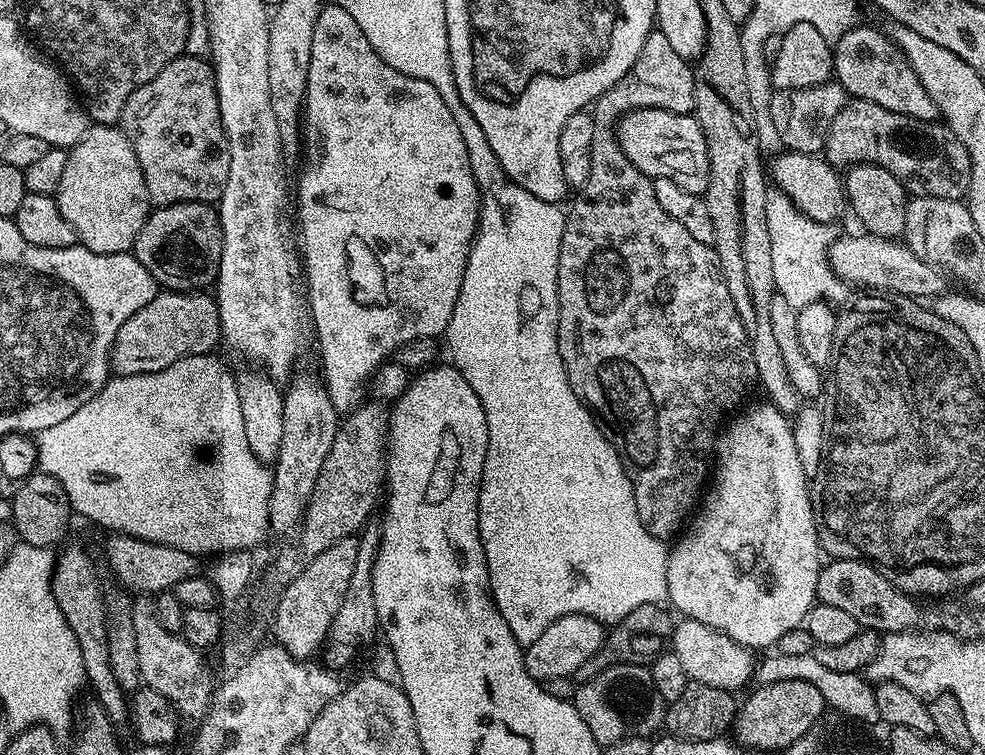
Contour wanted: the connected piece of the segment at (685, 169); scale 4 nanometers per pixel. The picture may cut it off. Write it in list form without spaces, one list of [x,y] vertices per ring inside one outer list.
[[[639,108],[621,116],[615,129],[622,154],[645,178],[670,178],[682,190],[703,196],[710,182],[710,154],[695,115],[683,116],[661,108]]]

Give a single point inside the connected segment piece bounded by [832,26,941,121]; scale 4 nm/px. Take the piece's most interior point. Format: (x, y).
(870, 66)

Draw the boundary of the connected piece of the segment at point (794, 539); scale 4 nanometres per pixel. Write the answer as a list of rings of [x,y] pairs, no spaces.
[[[770,402],[763,403],[757,408],[750,409],[749,412],[741,411],[739,413],[740,420],[734,421],[732,428],[725,427],[723,429],[714,449],[714,475],[711,477],[710,487],[707,489],[698,511],[691,517],[686,531],[675,541],[675,543],[677,542],[676,549],[673,547],[669,551],[668,569],[666,570],[668,600],[671,603],[676,603],[675,611],[677,613],[679,613],[678,611],[684,612],[680,614],[689,620],[701,620],[711,628],[717,628],[719,632],[731,636],[736,644],[745,645],[752,650],[757,650],[756,648],[762,647],[763,644],[776,644],[779,642],[780,636],[787,634],[788,628],[799,629],[803,625],[804,613],[808,612],[814,603],[814,589],[818,586],[818,574],[822,567],[820,539],[814,531],[812,522],[812,498],[806,491],[806,477],[802,470],[802,462],[796,460],[796,443],[790,434],[789,417],[785,416],[783,412],[779,412]]]

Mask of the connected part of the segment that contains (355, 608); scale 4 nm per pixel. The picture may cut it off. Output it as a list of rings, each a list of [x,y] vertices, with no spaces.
[[[365,527],[359,533],[358,539],[360,545],[358,546],[358,558],[354,562],[354,574],[350,574],[350,582],[346,582],[346,594],[342,597],[342,606],[338,606],[338,614],[334,614],[332,625],[328,631],[326,647],[322,652],[323,663],[333,670],[341,670],[340,668],[346,667],[359,654],[368,632],[375,633],[378,628],[374,610],[372,571],[380,545],[379,527]]]

